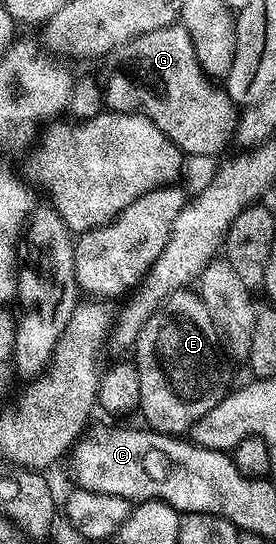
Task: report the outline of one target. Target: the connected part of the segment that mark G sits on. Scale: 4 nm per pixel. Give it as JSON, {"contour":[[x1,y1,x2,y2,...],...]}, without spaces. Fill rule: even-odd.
{"contour":[[176,21,170,27,155,29,152,33,144,33,132,41,128,41,122,47,117,47,109,56,108,62,110,62,110,68,106,71,106,81,104,79,104,103,109,110,148,117,178,146,183,156,186,157,190,157,190,155,218,155,229,145,230,139,232,143,238,130,239,108,230,100,230,94,207,75,205,69,200,65,200,61,196,61,196,49,192,49,192,37,188,37,188,29,184,29,181,22]]}

